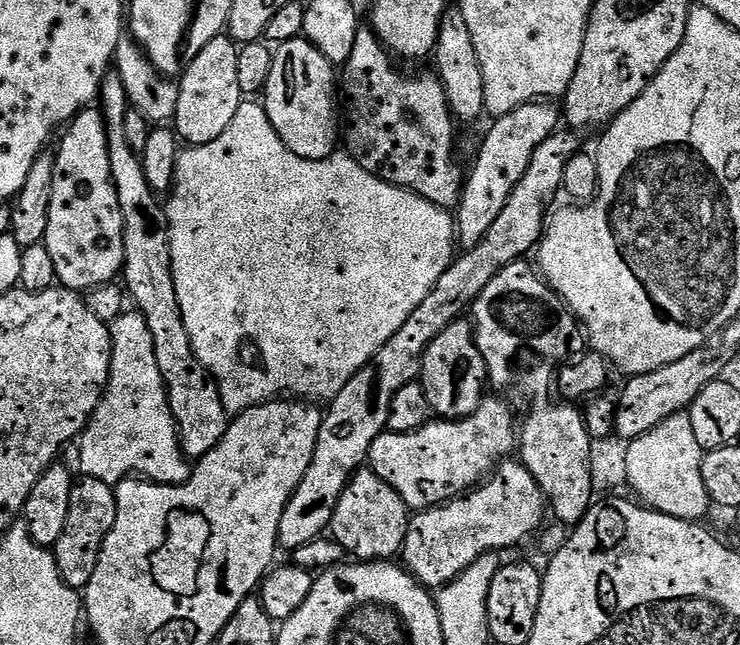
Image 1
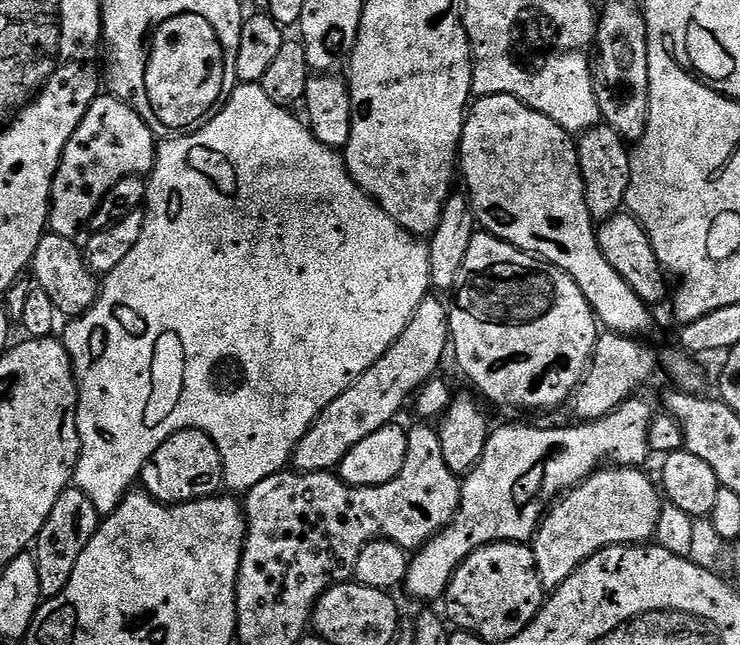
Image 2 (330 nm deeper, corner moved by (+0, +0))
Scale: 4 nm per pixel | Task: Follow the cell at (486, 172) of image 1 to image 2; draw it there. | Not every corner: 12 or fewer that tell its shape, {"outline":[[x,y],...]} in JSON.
{"outline":[[429,294],[390,350],[299,440],[297,471],[337,469],[397,419],[450,352]]}

